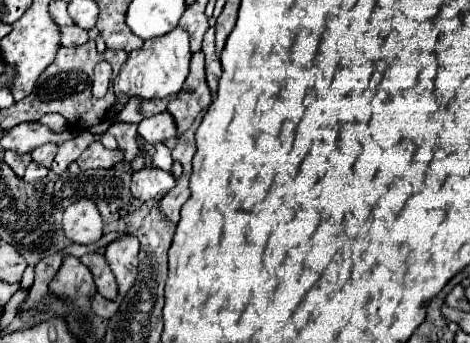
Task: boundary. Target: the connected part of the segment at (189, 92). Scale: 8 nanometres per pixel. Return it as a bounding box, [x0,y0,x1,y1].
[169,51,211,135]

